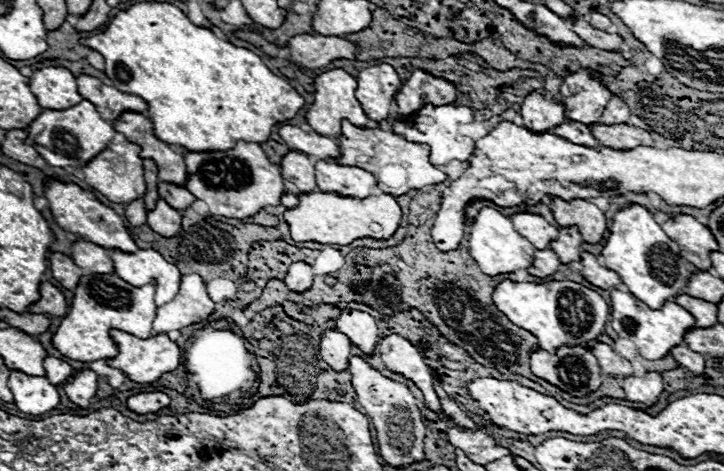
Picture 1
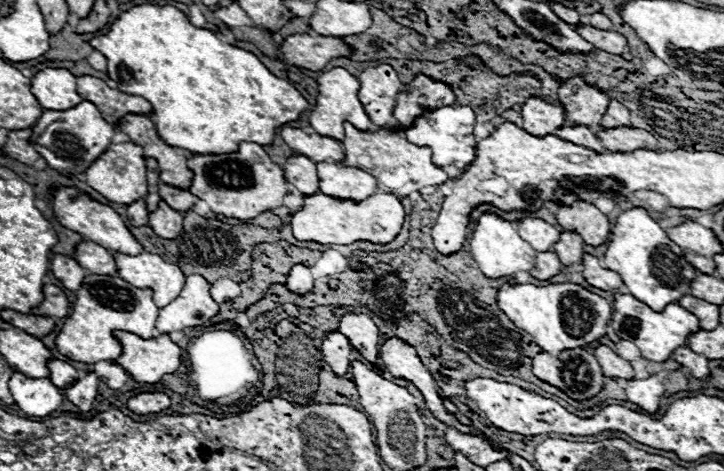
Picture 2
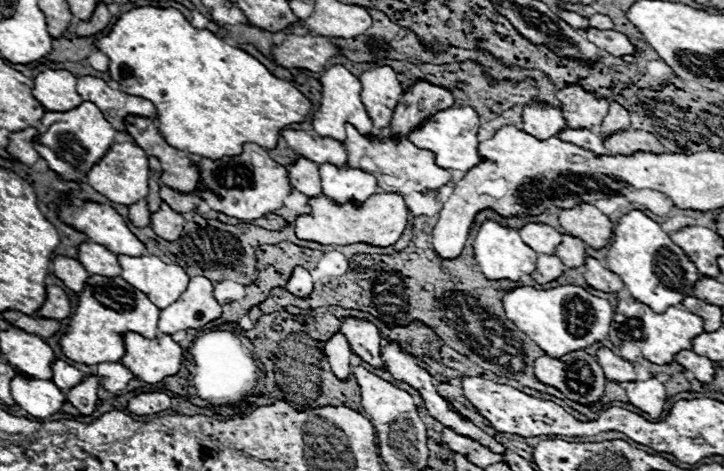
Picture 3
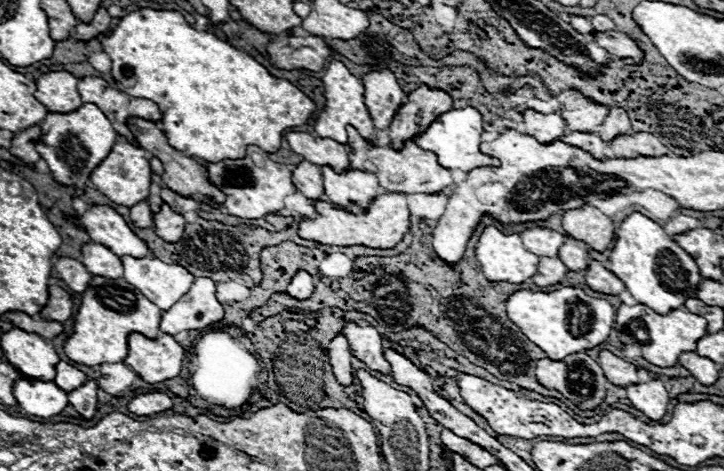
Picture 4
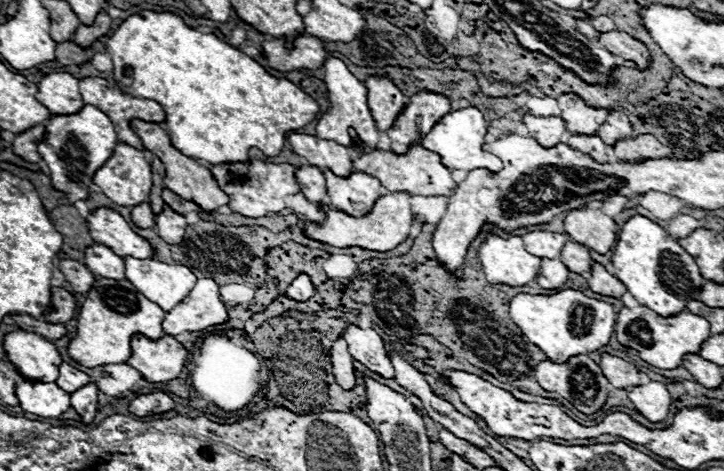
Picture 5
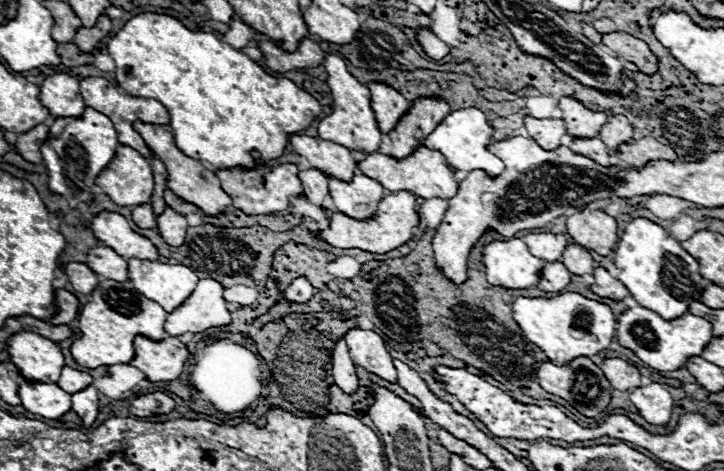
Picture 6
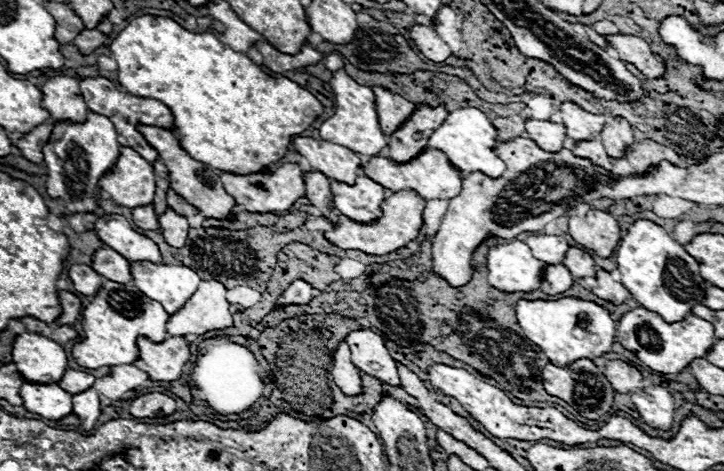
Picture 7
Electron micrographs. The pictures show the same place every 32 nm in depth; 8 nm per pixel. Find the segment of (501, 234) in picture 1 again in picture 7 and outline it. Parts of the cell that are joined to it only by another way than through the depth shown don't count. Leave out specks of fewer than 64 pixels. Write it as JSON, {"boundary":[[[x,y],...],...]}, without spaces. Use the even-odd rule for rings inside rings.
{"boundary":[[[520,240],[490,246],[486,254],[488,282],[504,292],[532,292],[540,288],[544,262],[534,258],[530,248]]]}

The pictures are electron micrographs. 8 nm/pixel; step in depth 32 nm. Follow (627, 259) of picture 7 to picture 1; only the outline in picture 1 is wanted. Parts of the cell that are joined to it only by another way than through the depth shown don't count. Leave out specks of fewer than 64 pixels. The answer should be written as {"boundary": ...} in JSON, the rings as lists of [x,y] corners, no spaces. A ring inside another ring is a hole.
{"boundary":[[[630,204],[628,208],[618,210],[608,224],[602,246],[604,266],[618,272],[628,292],[646,306],[660,308],[666,300],[674,300],[678,294],[686,292],[686,280],[692,264],[680,256],[678,244],[674,244],[674,240],[660,228],[644,206]]]}

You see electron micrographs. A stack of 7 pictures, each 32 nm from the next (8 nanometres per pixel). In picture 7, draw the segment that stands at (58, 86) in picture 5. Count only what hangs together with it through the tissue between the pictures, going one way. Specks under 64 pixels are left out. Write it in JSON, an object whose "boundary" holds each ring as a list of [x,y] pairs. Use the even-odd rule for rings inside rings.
{"boundary":[[[52,76],[42,86],[42,104],[50,112],[52,120],[86,120],[88,106],[80,94],[76,78]]]}

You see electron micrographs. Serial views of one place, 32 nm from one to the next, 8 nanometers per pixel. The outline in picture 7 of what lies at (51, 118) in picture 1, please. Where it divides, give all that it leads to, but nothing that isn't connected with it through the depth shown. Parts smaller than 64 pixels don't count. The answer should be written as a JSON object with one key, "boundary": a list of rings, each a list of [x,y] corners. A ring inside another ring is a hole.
{"boundary":[[[92,110],[86,112],[84,122],[54,122],[54,130],[50,134],[48,144],[52,146],[58,158],[44,158],[48,166],[48,194],[52,198],[62,198],[66,208],[72,212],[90,212],[96,210],[96,186],[104,172],[108,172],[118,160],[118,140],[116,128],[106,118]]]}

